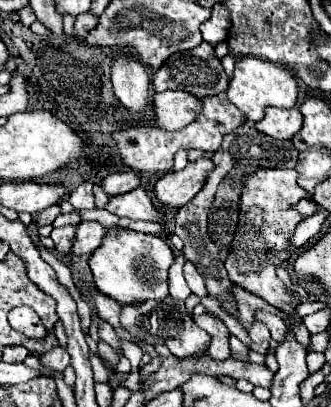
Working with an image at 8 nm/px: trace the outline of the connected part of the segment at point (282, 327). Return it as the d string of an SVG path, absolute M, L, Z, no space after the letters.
M255 311L255 321L263 323L263 325L269 329L269 333L271 333L271 337L273 337L275 341L285 339L287 325L285 325L285 323L283 323L283 319L281 319L281 317L277 317L275 313L267 313L267 311Z

